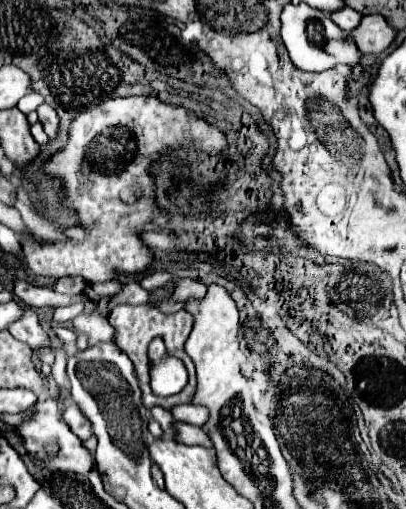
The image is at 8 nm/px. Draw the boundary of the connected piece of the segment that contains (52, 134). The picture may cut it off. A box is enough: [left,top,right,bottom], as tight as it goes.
[37,103,59,141]

